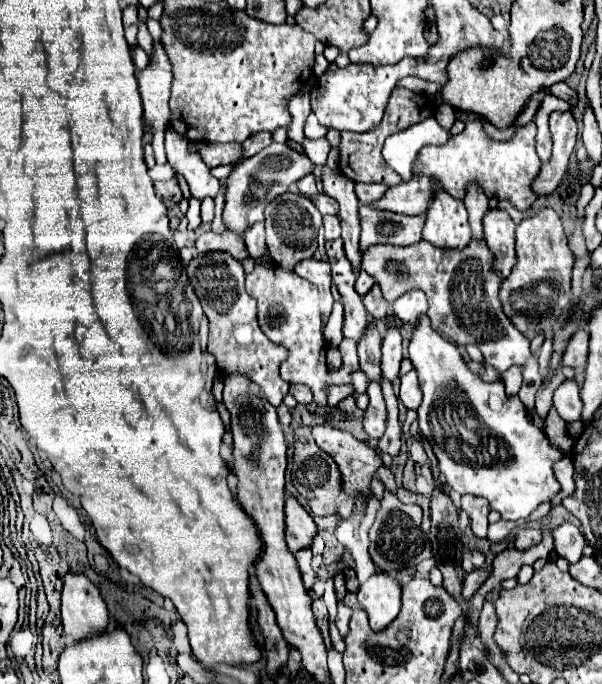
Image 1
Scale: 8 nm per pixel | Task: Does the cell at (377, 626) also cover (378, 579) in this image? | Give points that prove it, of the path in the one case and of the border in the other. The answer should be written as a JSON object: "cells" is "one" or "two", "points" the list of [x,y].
{"cells":"one","points":[[377,603]]}

